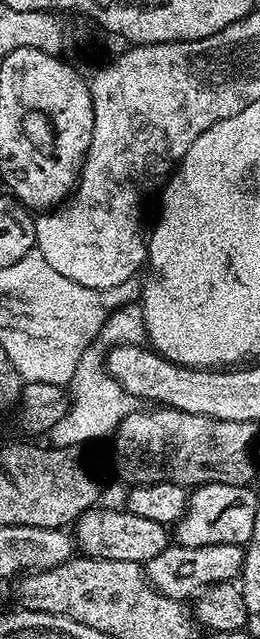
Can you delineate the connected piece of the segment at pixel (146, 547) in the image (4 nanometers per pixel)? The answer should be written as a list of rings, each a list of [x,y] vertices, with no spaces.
[[[127,508],[86,510],[74,523],[74,541],[79,552],[85,557],[118,559],[130,563],[146,563],[154,555],[166,551],[170,543],[169,526],[154,523],[154,519],[142,519],[142,515],[129,513]]]

